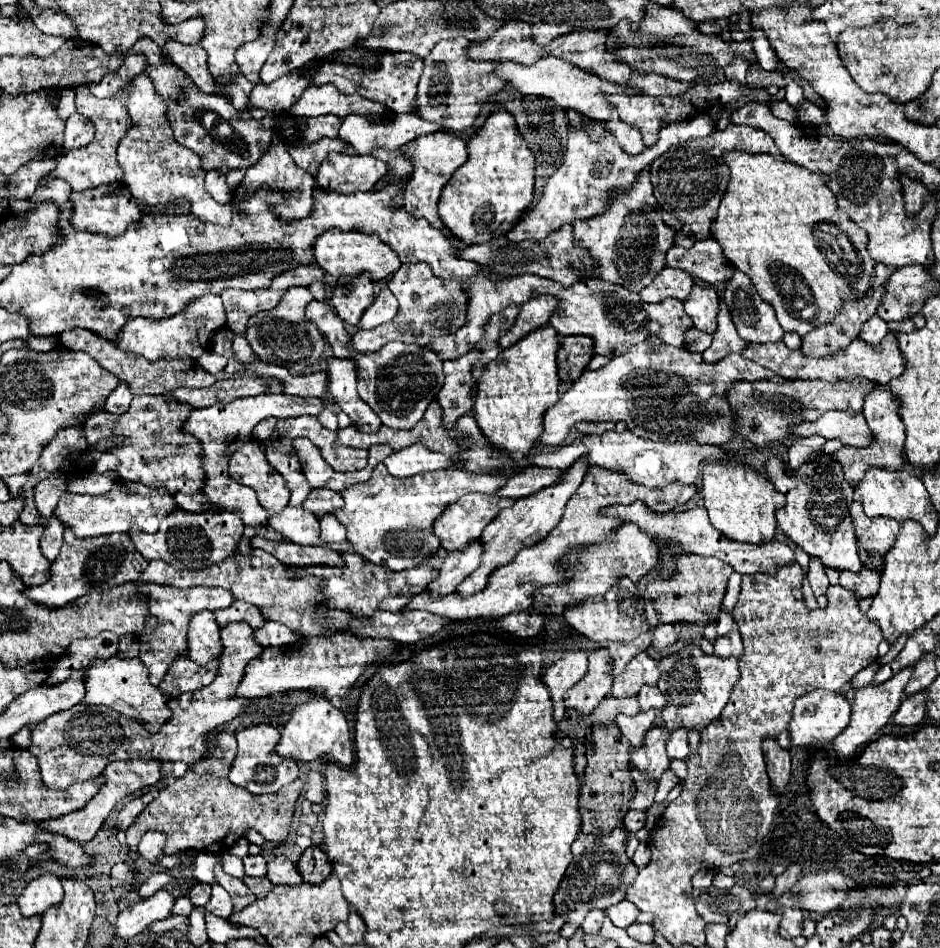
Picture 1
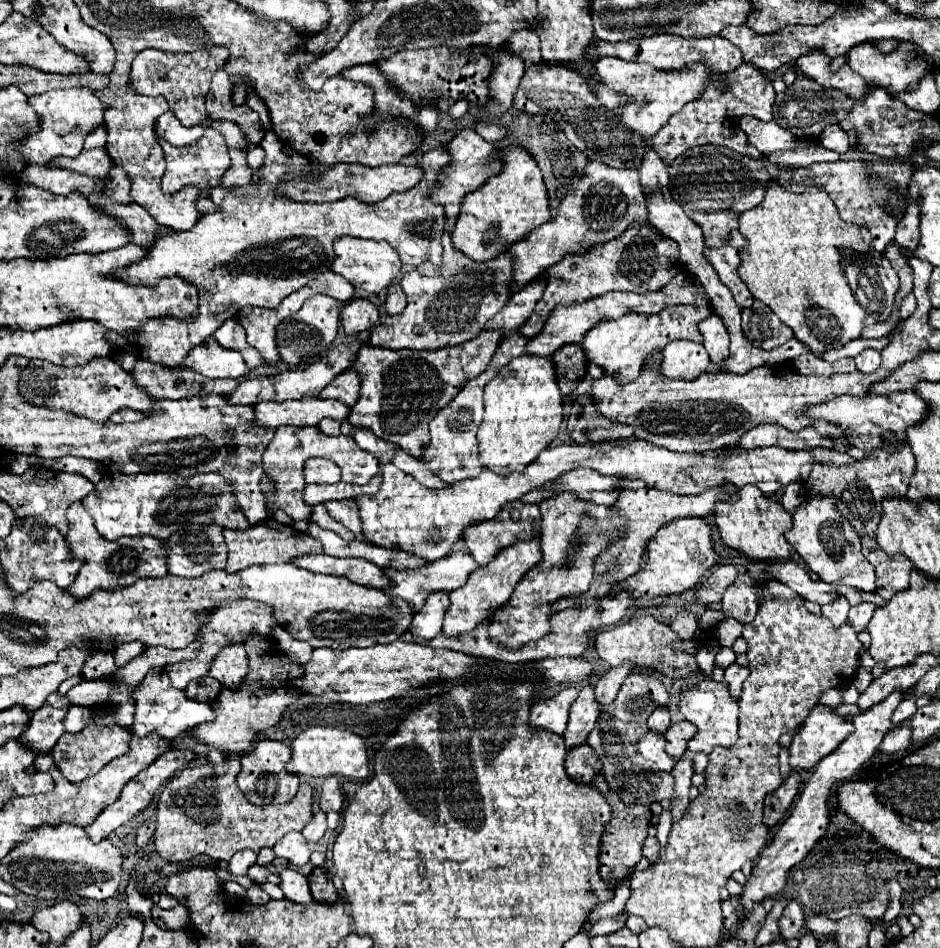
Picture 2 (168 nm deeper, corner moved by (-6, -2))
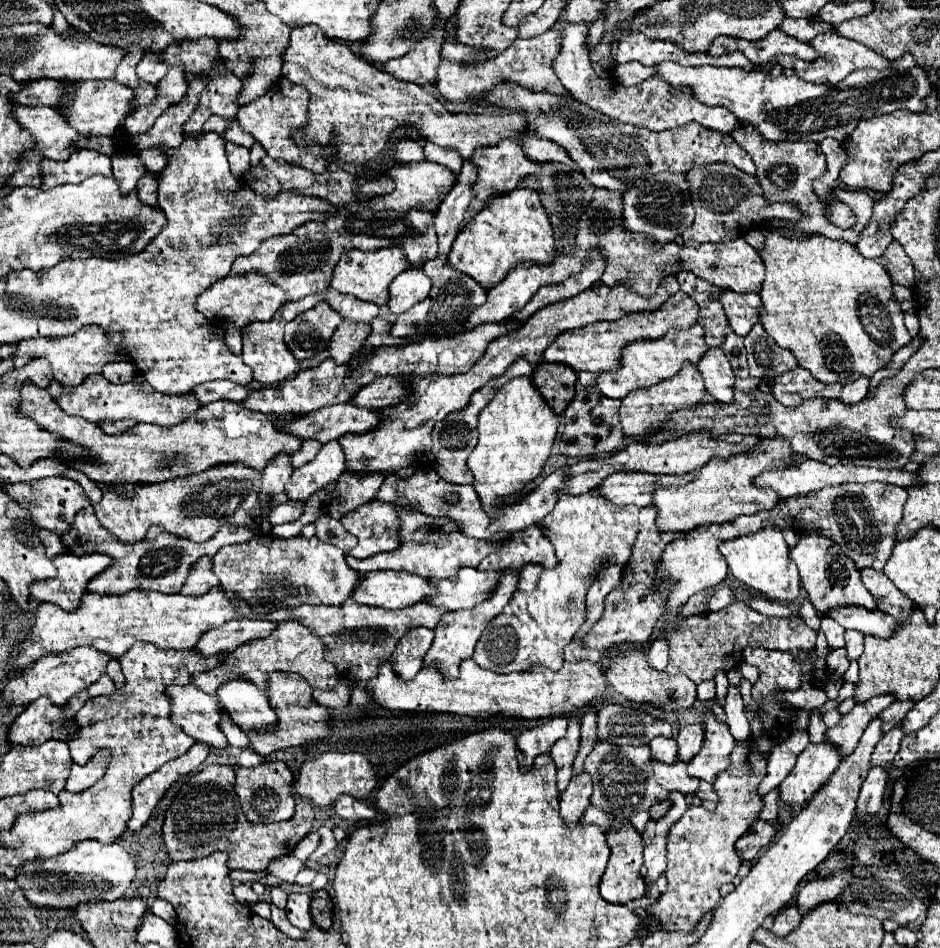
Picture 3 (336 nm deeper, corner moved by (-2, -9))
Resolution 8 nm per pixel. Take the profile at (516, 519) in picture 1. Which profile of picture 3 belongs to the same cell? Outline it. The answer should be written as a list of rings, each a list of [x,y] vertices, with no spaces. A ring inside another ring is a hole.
[[[512,569],[502,571],[498,589],[494,591],[494,595],[492,595],[488,601],[476,605],[476,607],[470,609],[470,611],[450,611],[450,613],[446,613],[446,615],[440,619],[440,623],[438,623],[438,627],[436,627],[436,631],[434,631],[432,647],[430,647],[428,653],[424,655],[424,667],[430,665],[430,667],[438,669],[444,677],[456,679],[458,669],[460,669],[460,663],[462,663],[464,659],[470,659],[470,657],[472,657],[474,647],[476,647],[482,631],[484,631],[486,625],[504,609],[504,605],[512,599],[512,593],[516,591],[516,585],[518,585],[518,571],[512,571]]]

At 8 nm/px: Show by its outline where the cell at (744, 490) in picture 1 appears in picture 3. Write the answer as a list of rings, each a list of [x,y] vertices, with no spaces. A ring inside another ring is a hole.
[[[766,527],[758,533],[750,533],[744,535],[740,539],[732,539],[732,541],[722,541],[720,543],[720,553],[724,555],[730,573],[744,583],[748,589],[764,595],[766,599],[772,601],[794,601],[800,595],[800,575],[796,569],[796,563],[788,557],[788,545],[780,533],[780,529],[776,527]]]

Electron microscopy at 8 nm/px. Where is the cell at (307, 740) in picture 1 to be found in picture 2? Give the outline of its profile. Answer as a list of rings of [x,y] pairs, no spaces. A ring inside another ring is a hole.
[[[318,726],[318,728],[306,728],[302,734],[298,734],[292,742],[292,758],[286,764],[288,772],[292,774],[304,774],[304,776],[350,776],[350,778],[368,778],[368,756],[364,742],[358,734],[346,730],[346,728],[334,728],[334,726]]]

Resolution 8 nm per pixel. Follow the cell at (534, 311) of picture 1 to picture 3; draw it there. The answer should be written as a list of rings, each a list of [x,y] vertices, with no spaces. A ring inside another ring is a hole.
[[[678,291],[672,295],[658,311],[654,313],[636,313],[636,315],[626,315],[620,321],[614,323],[594,323],[590,327],[582,327],[576,331],[566,331],[556,339],[546,351],[544,351],[544,361],[550,363],[562,363],[568,365],[576,371],[616,371],[620,369],[620,359],[622,351],[628,343],[640,341],[640,339],[660,339],[666,335],[668,329],[684,329],[692,327],[698,319],[698,307],[684,291]]]

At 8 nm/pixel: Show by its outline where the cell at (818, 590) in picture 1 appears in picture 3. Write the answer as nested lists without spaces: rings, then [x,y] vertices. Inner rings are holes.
[[[822,617],[822,631],[830,649],[844,647],[844,629],[832,617]]]

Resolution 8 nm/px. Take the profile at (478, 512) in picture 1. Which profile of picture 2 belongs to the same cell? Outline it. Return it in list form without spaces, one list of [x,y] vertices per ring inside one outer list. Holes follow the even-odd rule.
[[[516,500],[512,504],[504,504],[504,508],[498,512],[498,518],[482,520],[482,522],[476,522],[476,524],[468,524],[468,528],[464,528],[464,532],[462,532],[462,540],[468,546],[472,558],[480,566],[484,566],[496,556],[496,552],[500,548],[510,546],[512,542],[516,542],[516,538],[530,540],[534,530],[540,530],[540,510],[538,510],[538,506],[524,504],[522,500]]]

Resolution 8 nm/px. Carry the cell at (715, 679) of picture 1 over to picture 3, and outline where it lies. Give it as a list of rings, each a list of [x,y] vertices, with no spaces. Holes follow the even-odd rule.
[[[714,713],[704,715],[704,729],[706,729],[704,745],[700,753],[688,763],[688,775],[714,783],[716,777],[728,769],[730,753],[736,741],[728,731],[728,725],[718,723],[714,719]]]

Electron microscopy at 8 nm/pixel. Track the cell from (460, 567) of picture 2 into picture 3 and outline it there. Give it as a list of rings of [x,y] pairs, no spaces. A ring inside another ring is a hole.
[[[462,567],[452,579],[430,579],[438,589],[438,595],[428,599],[428,603],[442,605],[450,611],[472,609],[484,599],[488,599],[488,595],[492,595],[498,579],[500,573],[496,571],[478,571],[472,567]]]

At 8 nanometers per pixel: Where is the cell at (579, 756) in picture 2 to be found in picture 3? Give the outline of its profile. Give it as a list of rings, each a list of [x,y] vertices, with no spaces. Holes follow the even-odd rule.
[[[580,773],[570,781],[568,789],[560,797],[560,817],[568,827],[576,827],[584,809],[590,805],[592,795],[592,779],[586,773]]]

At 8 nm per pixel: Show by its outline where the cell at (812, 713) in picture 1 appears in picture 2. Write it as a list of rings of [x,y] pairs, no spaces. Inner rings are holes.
[[[818,704],[806,716],[802,728],[790,744],[790,766],[810,770],[826,754],[834,752],[846,736],[852,734],[852,722],[834,708]]]

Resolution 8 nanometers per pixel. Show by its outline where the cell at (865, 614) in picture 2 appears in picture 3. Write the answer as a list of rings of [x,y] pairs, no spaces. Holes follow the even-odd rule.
[[[846,631],[846,651],[848,651],[848,661],[854,661],[862,655],[862,643],[864,635],[858,631]]]

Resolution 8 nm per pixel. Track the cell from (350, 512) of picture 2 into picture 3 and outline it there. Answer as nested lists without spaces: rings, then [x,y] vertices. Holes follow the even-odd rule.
[[[366,503],[348,513],[340,523],[358,537],[358,547],[346,553],[350,557],[368,559],[376,553],[400,547],[400,539],[396,539],[396,511],[390,503]]]

